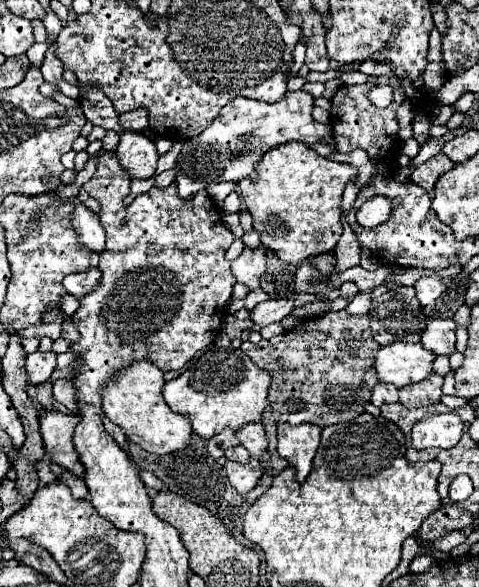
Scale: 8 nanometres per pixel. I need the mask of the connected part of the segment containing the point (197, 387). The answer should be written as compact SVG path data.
M211 348L203 352L203 356L189 370L169 380L163 388L163 396L169 408L181 416L187 416L193 432L207 440L223 428L233 428L237 432L243 424L261 422L261 414L267 408L269 384L271 376L257 368L239 348Z

